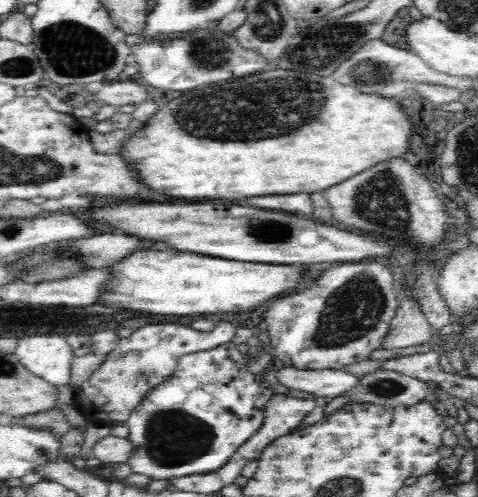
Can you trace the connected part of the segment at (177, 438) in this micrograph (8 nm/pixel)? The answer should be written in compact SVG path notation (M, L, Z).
M232 341L221 344L216 348L181 356L177 360L176 368L173 368L172 374L170 374L169 377L166 377L160 384L154 385L145 394L144 400L141 400L140 404L136 405L136 408L130 413L130 416L126 420L126 424L129 428L129 435L127 437L132 441L132 444L134 444L134 452L132 452L130 460L128 460L128 465L132 469L132 473L146 475L152 480L162 481L172 480L182 476L209 474L220 471L220 468L236 454L236 450L238 450L248 438L252 438L252 436L258 432L258 428L264 424L266 406L272 396L272 390L264 388L262 384L259 384L258 376L252 374L252 372L248 370L248 360L244 358L244 354L238 350Z

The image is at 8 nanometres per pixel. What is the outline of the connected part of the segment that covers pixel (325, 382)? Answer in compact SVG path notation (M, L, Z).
M283 367L276 371L276 378L293 394L323 396L328 400L343 396L360 384L360 378L344 371L343 368L305 371Z

